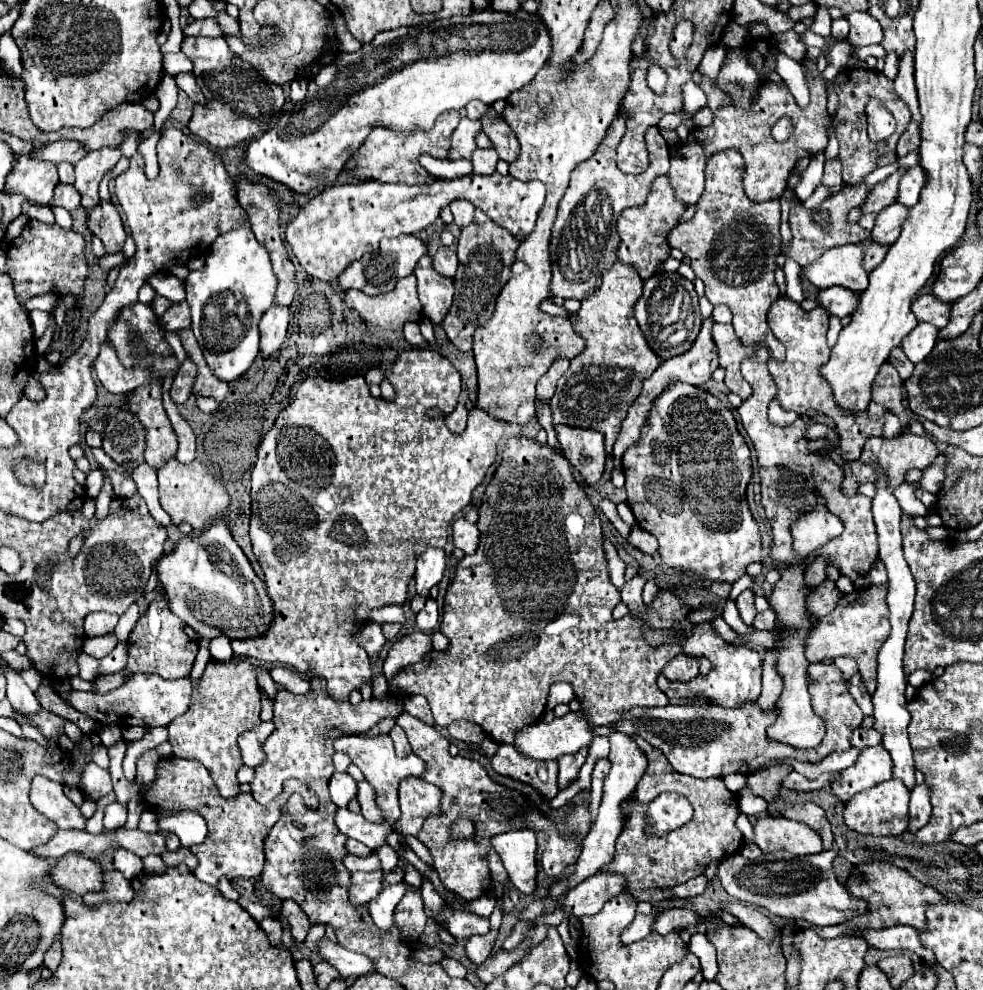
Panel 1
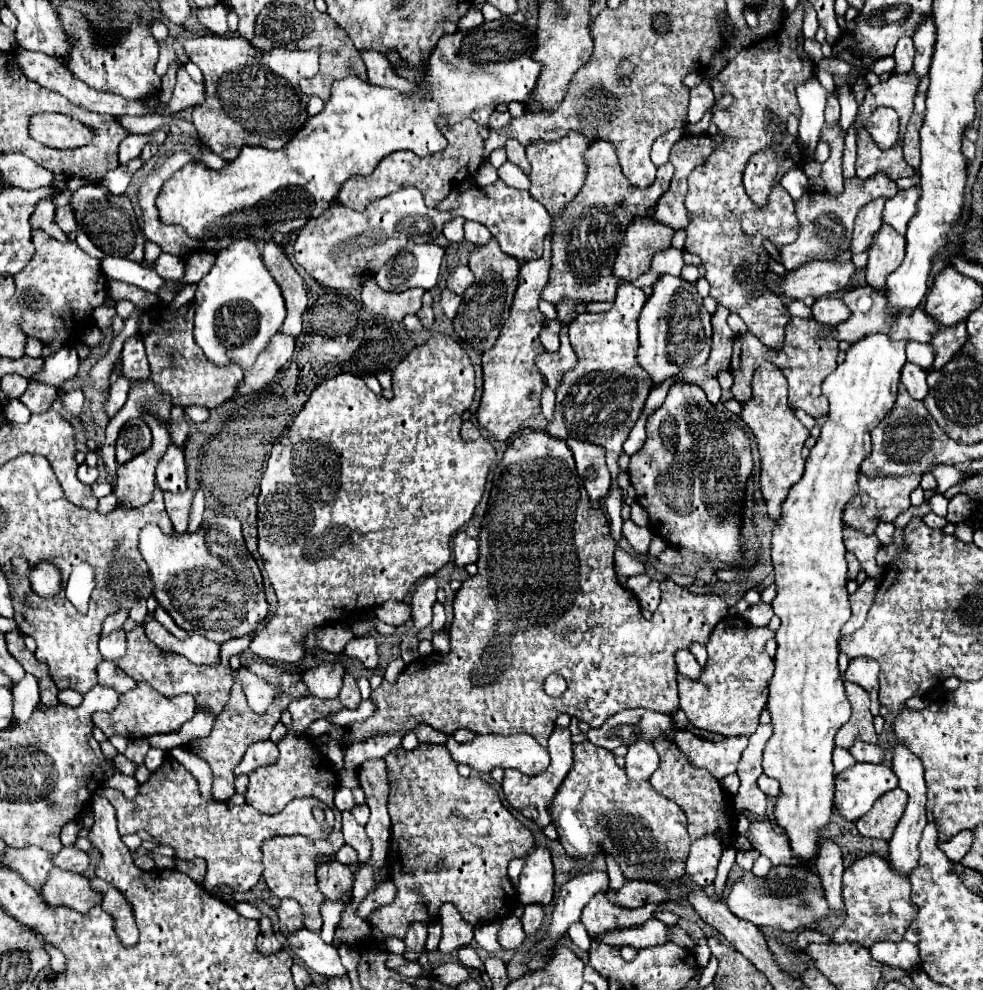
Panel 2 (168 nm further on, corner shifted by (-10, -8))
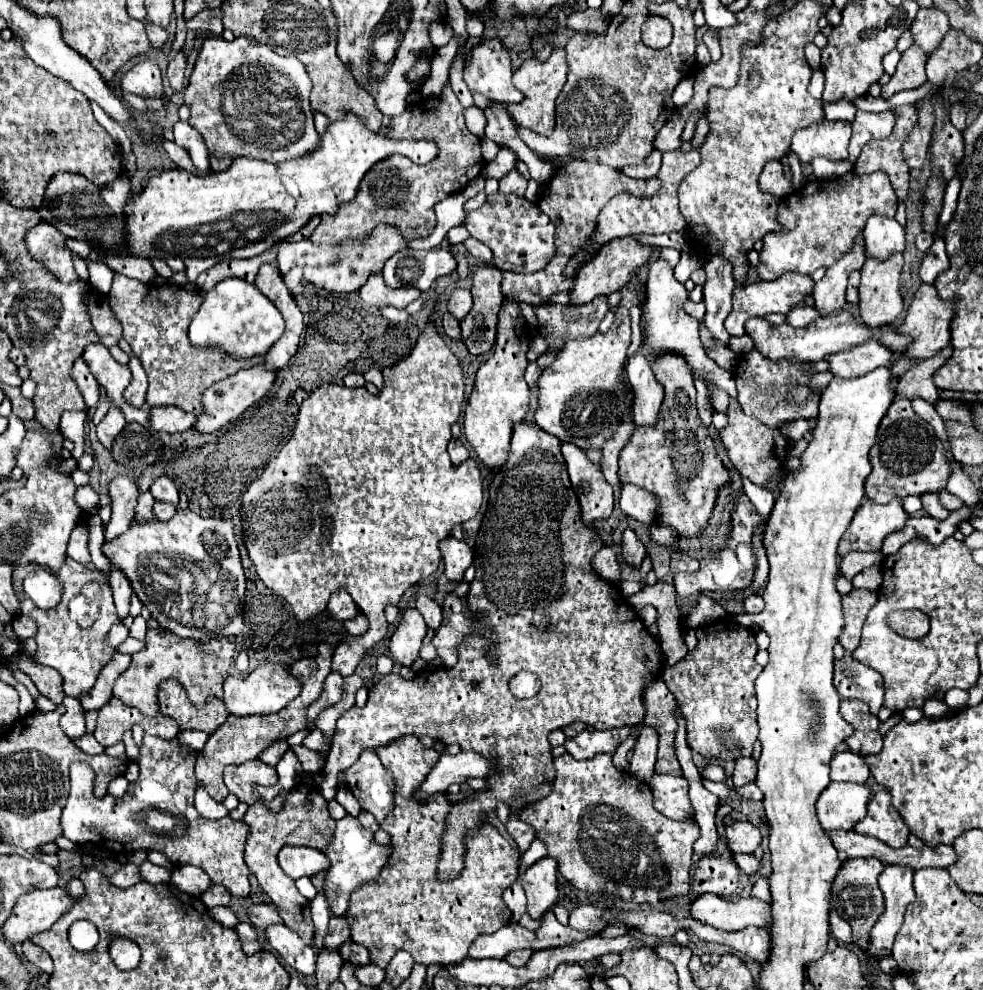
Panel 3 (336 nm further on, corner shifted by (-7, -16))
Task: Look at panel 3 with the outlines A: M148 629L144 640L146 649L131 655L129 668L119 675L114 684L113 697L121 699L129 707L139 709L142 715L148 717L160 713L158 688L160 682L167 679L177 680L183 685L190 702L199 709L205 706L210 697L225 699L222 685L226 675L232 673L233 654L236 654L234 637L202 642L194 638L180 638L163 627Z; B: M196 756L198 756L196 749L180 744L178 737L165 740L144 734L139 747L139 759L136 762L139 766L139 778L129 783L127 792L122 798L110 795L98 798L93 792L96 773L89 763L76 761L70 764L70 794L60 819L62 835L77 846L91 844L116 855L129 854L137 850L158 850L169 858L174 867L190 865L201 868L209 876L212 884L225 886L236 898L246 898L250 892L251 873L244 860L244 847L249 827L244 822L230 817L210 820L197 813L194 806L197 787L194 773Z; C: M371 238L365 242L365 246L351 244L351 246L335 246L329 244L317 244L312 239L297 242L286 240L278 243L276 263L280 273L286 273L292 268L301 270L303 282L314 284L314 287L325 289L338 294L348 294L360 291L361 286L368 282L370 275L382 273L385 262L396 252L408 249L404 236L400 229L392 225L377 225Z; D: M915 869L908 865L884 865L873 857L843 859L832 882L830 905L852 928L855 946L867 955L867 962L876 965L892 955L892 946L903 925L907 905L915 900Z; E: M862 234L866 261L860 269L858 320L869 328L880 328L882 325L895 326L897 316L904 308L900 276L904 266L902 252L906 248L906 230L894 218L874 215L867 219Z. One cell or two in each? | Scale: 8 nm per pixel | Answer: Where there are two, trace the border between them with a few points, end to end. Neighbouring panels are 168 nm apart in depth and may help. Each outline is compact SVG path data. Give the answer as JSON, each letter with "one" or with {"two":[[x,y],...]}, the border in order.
{"A":"one","B":"one","C":"one","D":{"two":[[884,865],[877,878],[884,908],[870,930],[868,944],[864,951]]},"E":{"two":[[901,253],[894,252],[884,260],[872,257],[866,259]]}}

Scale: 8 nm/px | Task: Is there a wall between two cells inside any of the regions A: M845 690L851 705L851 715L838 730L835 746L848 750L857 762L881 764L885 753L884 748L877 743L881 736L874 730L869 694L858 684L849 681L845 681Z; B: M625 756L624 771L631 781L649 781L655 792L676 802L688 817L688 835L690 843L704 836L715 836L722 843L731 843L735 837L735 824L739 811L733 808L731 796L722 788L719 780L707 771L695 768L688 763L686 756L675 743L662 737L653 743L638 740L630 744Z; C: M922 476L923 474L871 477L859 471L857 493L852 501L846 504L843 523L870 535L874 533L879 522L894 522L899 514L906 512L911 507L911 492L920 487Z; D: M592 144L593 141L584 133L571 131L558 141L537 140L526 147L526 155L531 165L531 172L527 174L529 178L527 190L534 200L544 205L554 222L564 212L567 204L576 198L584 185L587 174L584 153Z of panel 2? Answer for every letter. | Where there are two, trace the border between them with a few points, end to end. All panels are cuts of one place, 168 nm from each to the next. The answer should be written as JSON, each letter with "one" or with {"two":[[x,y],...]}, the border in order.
{"A":{"two":[[876,743],[857,740],[849,750]]},"B":{"two":[[653,743],[653,748],[658,757],[658,764],[648,778],[649,780]]},"C":"one","D":"one"}

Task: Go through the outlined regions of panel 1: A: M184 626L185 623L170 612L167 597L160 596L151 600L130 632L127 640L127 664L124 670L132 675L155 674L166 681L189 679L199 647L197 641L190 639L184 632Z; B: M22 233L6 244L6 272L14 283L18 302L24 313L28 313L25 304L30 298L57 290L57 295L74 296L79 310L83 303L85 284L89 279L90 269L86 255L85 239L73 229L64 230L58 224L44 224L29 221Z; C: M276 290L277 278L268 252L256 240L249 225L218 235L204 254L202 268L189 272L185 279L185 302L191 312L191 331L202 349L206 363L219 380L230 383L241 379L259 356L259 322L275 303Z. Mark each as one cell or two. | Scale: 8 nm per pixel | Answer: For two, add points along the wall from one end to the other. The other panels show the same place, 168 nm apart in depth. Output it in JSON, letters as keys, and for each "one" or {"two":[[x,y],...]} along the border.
{"A":"one","B":"one","C":"one"}

